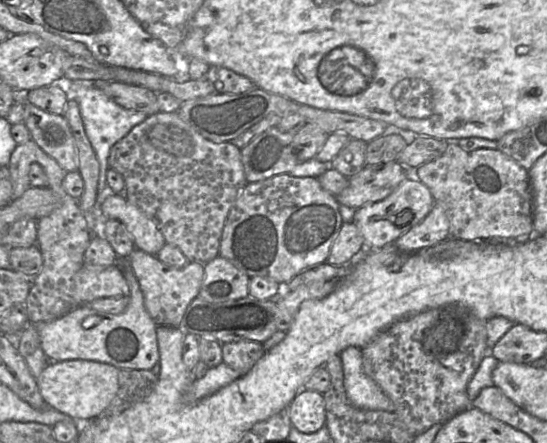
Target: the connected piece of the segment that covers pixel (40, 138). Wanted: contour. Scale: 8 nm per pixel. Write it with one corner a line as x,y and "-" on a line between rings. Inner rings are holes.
26,102
23,123
37,146
66,173
78,171
74,139
63,115
50,114

